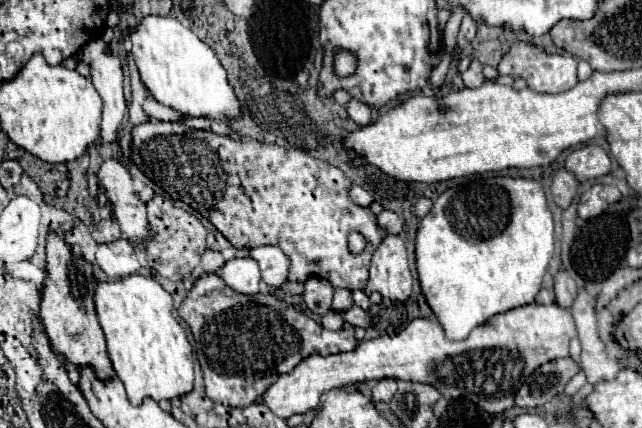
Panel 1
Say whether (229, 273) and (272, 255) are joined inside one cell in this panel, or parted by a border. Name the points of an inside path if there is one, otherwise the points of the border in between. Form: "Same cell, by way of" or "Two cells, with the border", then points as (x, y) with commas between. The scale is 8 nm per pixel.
Two cells, with the border (249, 255), (251, 258), (254, 258), (259, 263), (262, 280)

